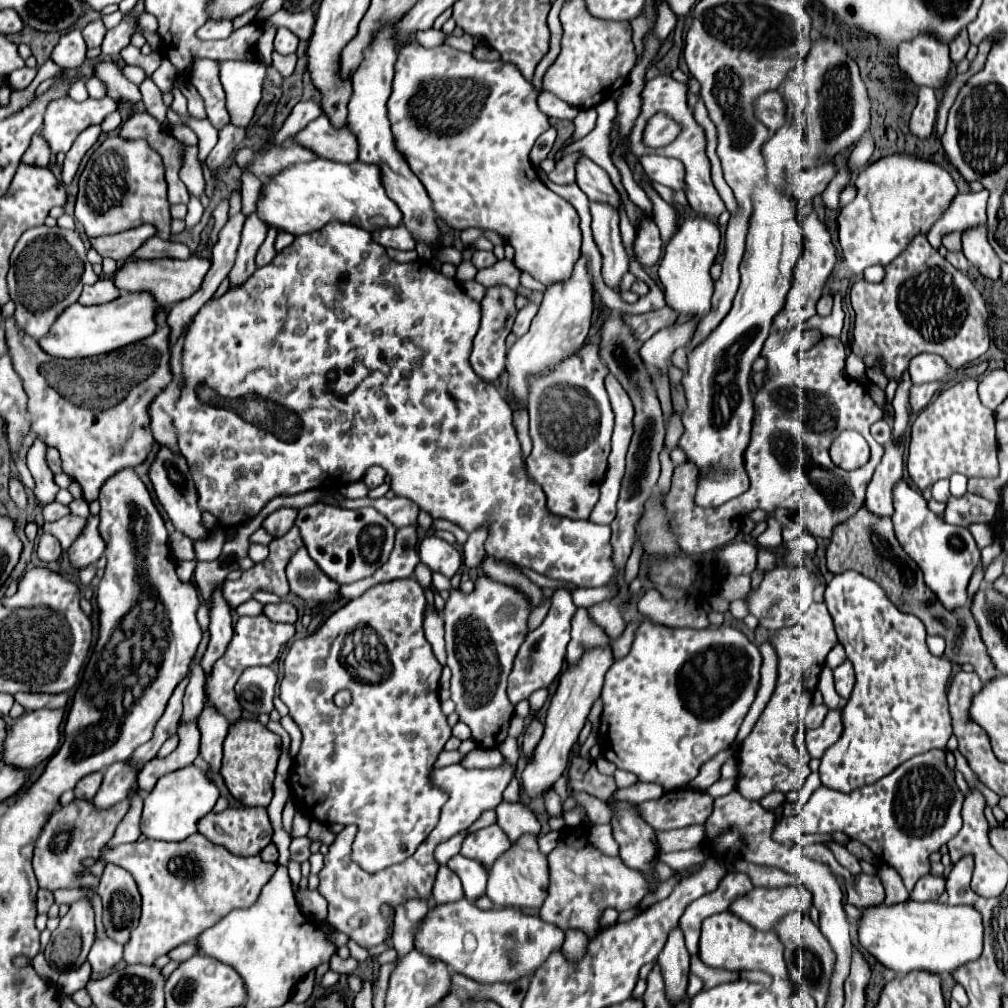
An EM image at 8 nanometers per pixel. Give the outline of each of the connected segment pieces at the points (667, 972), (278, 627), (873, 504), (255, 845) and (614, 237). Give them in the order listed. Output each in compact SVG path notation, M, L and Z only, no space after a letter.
M680 927L672 929L668 941L658 957L658 963L664 973L666 983L666 997L676 1005L686 995L688 985L688 971L690 971L690 955L684 945L684 933Z
M264 615L238 619L238 623L234 627L234 637L232 637L224 657L220 657L220 661L216 661L216 665L212 669L212 677L206 683L206 695L212 697L212 701L216 701L216 707L228 717L230 723L240 719L240 705L234 695L234 685L236 685L238 677L242 675L242 671L248 667L254 667L254 665L272 665L278 659L278 653L282 651L282 647L294 637L294 633L296 633L294 625L274 623Z
M886 445L884 459L880 461L868 491L864 507L880 517L892 517L894 513L894 485L902 479L902 447L898 445Z
M230 807L222 813L208 813L206 817L202 817L198 821L198 831L212 843L226 847L230 853L234 855L258 855L272 837L272 827L268 821L268 813L266 809L256 809L256 807L244 807L244 809L236 809Z
M600 201L590 203L590 213L594 241L602 253L602 279L610 289L618 291L630 267L630 257L620 235L620 215L610 203Z

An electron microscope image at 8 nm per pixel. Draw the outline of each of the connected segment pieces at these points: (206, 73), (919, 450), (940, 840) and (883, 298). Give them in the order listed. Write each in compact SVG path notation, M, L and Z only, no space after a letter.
M204 59L196 61L196 71L192 71L190 83L198 89L204 99L210 123L220 131L230 123L230 113L226 109L226 93L220 83L220 67L216 61Z
M976 379L958 381L944 389L912 423L906 465L912 483L920 491L932 487L938 479L948 479L952 473L962 473L966 477L998 475L996 421L994 413L980 403L976 387Z
M932 749L908 759L876 785L852 793L840 793L824 785L818 787L798 815L780 819L772 837L778 843L794 844L800 833L844 831L850 839L870 847L886 865L892 865L910 891L920 877L930 873L930 855L940 851L962 829L962 801L964 793L946 765L944 751Z
M916 235L892 263L884 265L884 279L880 283L868 283L868 281L856 281L850 291L852 307L856 311L856 325L854 325L854 337L852 337L852 351L862 355L866 361L866 367L872 367L876 363L882 363L886 377L900 379L900 375L908 369L908 363L918 353L936 353L948 361L952 369L960 369L966 363L978 359L984 355L990 347L990 309L976 289L974 281L968 277L968 273L956 269L948 263L946 257L938 253L928 241L926 235Z

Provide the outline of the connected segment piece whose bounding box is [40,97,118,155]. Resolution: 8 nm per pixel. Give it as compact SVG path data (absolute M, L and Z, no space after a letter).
M70 97L54 99L44 111L44 125L40 133L54 155L60 151L66 153L78 133L82 133L88 125L102 123L104 117L116 109L118 101L112 101L110 97L86 99L82 103L76 103Z

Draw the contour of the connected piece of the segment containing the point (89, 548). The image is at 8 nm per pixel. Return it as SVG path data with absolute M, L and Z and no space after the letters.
M90 515L86 527L76 537L72 547L68 549L70 561L76 569L86 567L90 563L96 563L106 549L106 543L104 543L104 539L100 537L100 531L98 531L98 523L100 523L98 515Z

